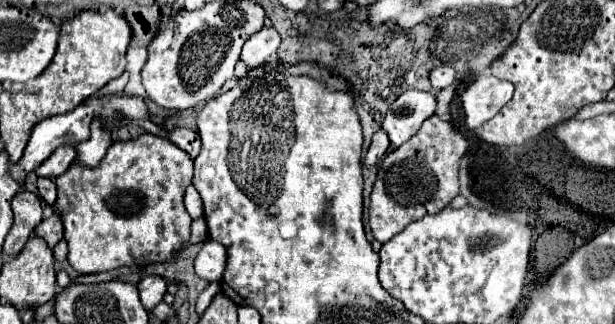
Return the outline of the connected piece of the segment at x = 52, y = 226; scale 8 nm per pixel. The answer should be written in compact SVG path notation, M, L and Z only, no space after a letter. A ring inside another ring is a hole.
M53 214L51 218L45 218L37 228L35 228L35 236L43 238L47 242L49 248L53 248L61 238L63 238L63 226L61 226L61 218L57 214Z

